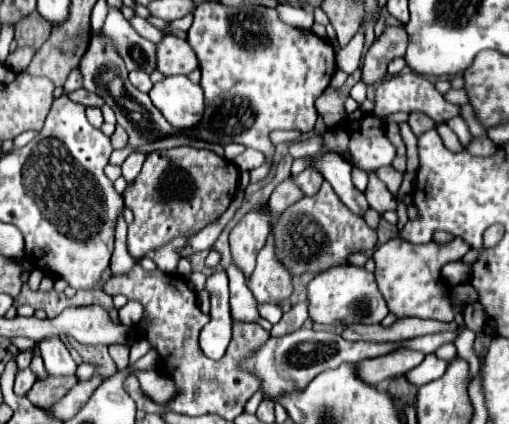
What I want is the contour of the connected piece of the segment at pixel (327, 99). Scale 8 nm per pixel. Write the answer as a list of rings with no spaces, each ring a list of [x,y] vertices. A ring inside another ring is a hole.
[[[328,88],[328,90],[316,100],[316,108],[318,108],[318,112],[322,114],[322,118],[324,118],[324,122],[326,122],[328,128],[338,126],[338,124],[346,118],[344,100],[346,100],[346,96],[340,96],[334,88]]]

